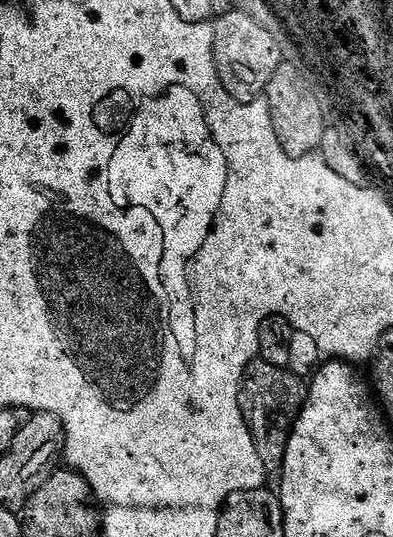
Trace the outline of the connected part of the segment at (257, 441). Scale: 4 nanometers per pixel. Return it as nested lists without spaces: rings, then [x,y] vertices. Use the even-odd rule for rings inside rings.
[[[262,360],[247,365],[247,373],[241,387],[241,398],[249,407],[249,425],[257,456],[269,472],[279,472],[283,468],[283,457],[287,451],[287,441],[307,398],[308,383],[282,366],[274,366]]]

